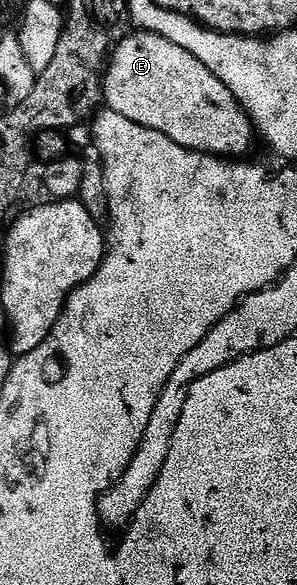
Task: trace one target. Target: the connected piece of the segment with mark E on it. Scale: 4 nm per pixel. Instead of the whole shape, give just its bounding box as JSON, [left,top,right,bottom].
[103,32,255,160]

